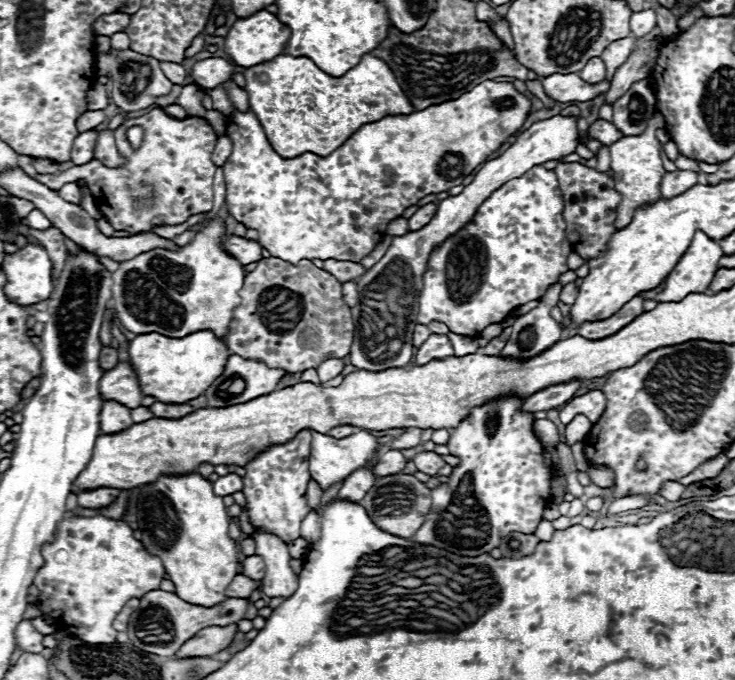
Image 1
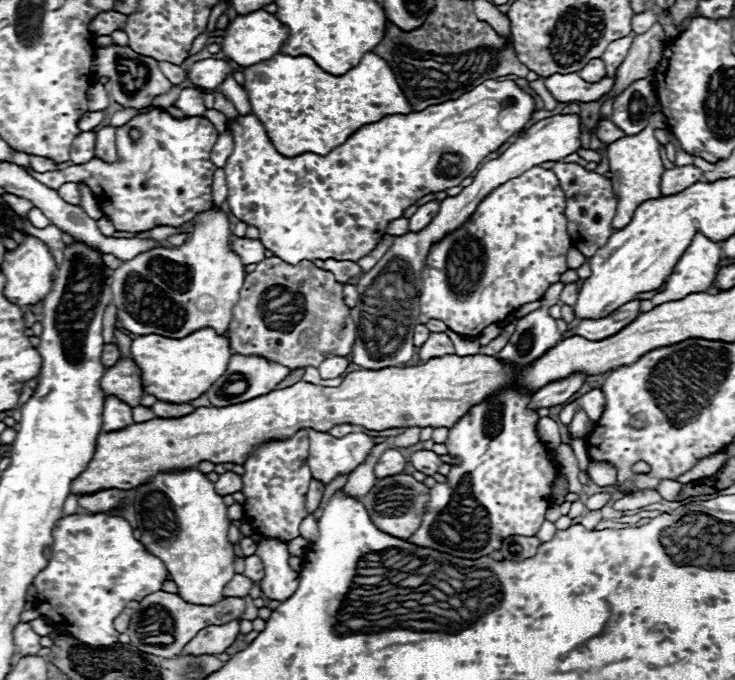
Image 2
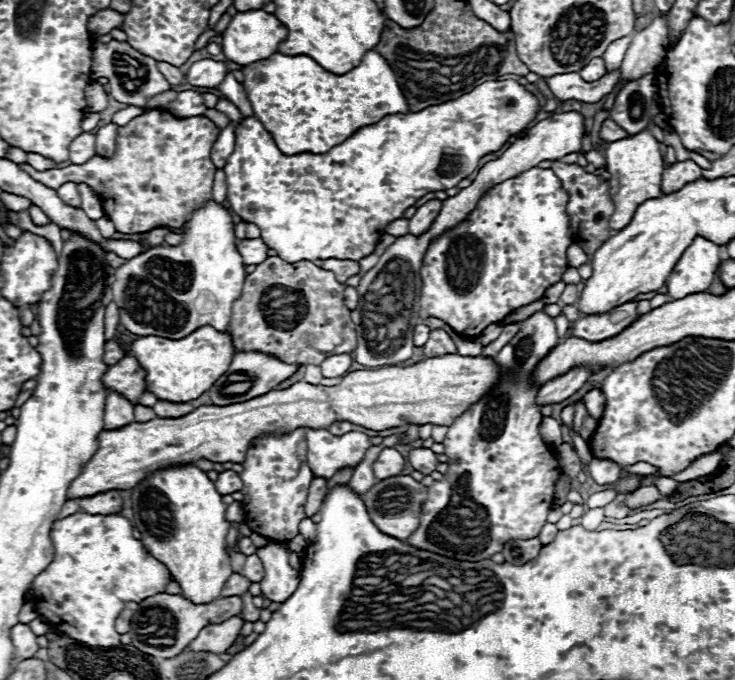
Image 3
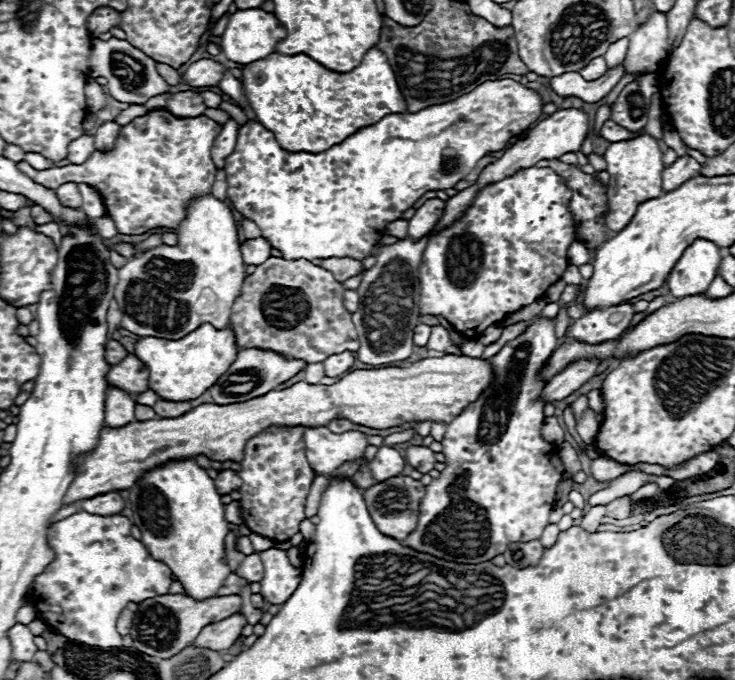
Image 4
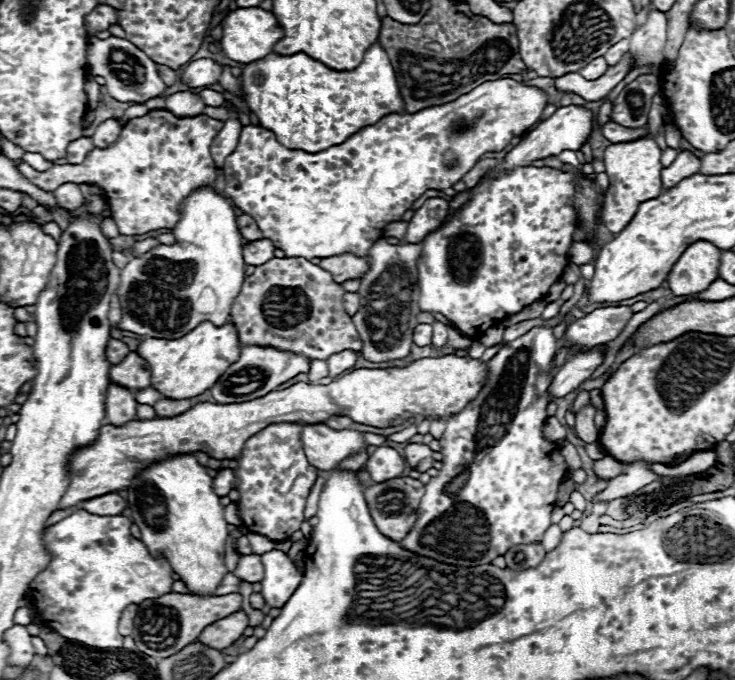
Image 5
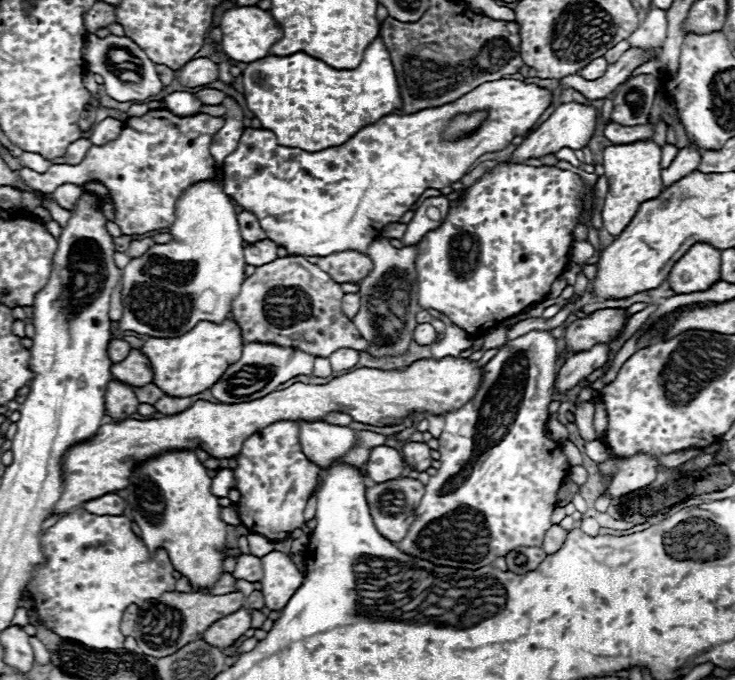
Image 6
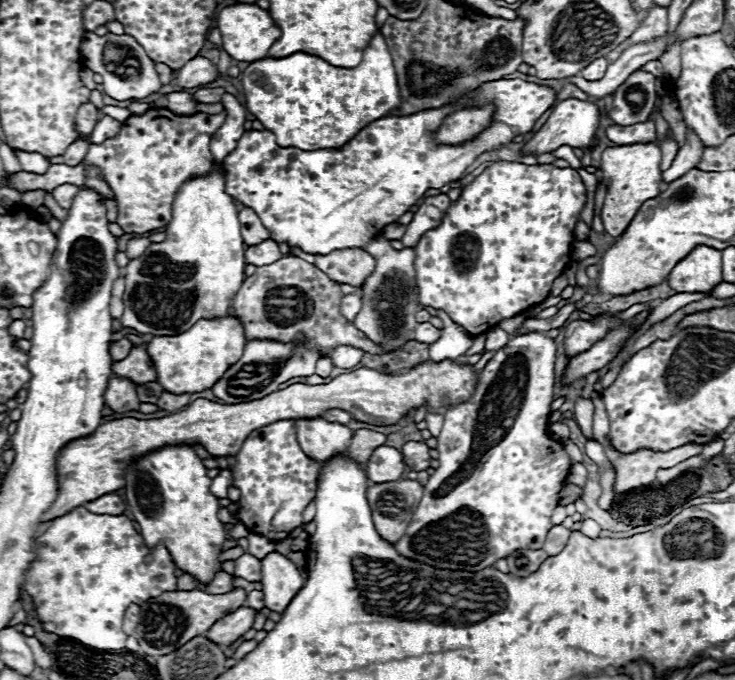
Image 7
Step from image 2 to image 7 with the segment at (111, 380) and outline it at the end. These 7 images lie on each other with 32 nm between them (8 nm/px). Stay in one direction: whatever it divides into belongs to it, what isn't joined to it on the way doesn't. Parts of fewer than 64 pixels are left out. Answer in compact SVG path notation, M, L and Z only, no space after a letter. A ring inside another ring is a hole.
M144 344L132 348L124 360L114 362L112 372L114 372L114 376L128 378L134 384L146 384L156 378L156 370L152 366L150 356L144 350Z

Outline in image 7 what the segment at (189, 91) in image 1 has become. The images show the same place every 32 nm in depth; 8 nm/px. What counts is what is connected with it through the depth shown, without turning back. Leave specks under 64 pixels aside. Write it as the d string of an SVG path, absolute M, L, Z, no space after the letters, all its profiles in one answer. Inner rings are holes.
M172 92L166 96L168 98L168 110L172 110L174 114L180 114L180 116L190 116L190 114L196 114L196 106L198 102L192 98L192 94L188 92Z

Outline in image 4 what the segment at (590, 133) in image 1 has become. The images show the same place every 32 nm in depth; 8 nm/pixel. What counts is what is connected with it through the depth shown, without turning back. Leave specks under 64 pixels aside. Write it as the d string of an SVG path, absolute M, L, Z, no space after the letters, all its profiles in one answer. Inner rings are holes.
M606 120L604 126L602 126L602 130L600 130L600 136L602 136L604 140L608 140L608 142L620 142L620 140L628 140L628 138L632 138L632 136L636 136L636 134L624 130L622 126L618 126L618 124L612 122L612 120Z

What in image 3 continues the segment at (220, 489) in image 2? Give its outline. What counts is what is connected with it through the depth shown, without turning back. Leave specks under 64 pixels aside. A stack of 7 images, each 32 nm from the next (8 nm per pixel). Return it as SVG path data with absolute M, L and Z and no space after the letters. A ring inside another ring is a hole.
M226 470L226 472L218 474L218 480L214 482L214 486L216 486L218 494L232 494L232 492L242 490L242 480L240 480L240 476L236 472Z

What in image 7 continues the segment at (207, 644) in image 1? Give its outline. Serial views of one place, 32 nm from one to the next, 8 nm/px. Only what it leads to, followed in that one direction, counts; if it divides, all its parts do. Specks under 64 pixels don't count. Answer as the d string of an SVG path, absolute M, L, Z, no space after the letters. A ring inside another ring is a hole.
M240 606L232 614L220 618L218 622L212 624L212 628L204 634L212 644L216 646L230 646L234 640L238 640L246 630L252 628L256 610Z

